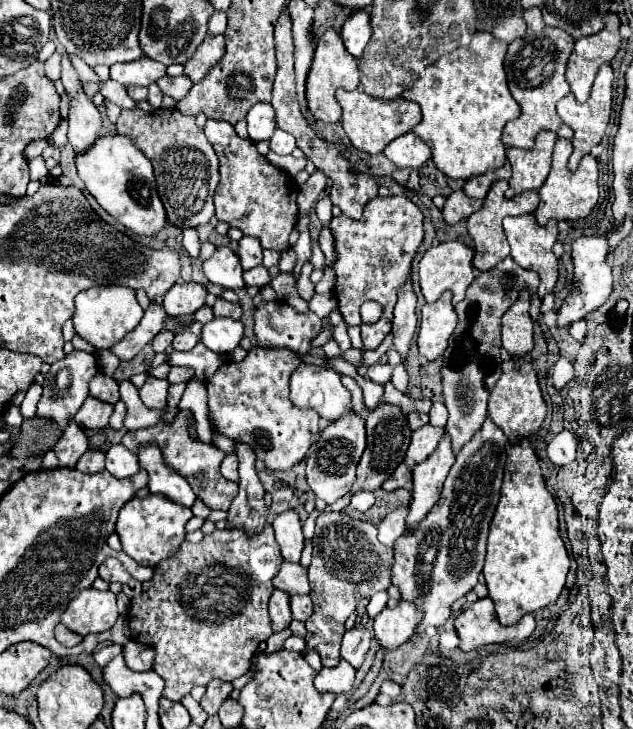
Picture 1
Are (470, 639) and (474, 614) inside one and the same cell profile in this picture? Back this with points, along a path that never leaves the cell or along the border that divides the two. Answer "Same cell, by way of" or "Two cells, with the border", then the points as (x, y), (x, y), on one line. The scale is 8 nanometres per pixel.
Same cell, by way of (469, 626)

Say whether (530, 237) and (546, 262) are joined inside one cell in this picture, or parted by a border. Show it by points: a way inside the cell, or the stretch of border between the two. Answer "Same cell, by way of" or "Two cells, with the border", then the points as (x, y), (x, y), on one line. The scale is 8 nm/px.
Same cell, by way of (528, 252)

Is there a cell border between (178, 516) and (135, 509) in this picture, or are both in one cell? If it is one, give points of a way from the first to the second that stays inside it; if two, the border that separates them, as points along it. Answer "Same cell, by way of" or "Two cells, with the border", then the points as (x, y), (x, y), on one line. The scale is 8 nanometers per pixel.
Same cell, by way of (173, 528), (140, 529)

